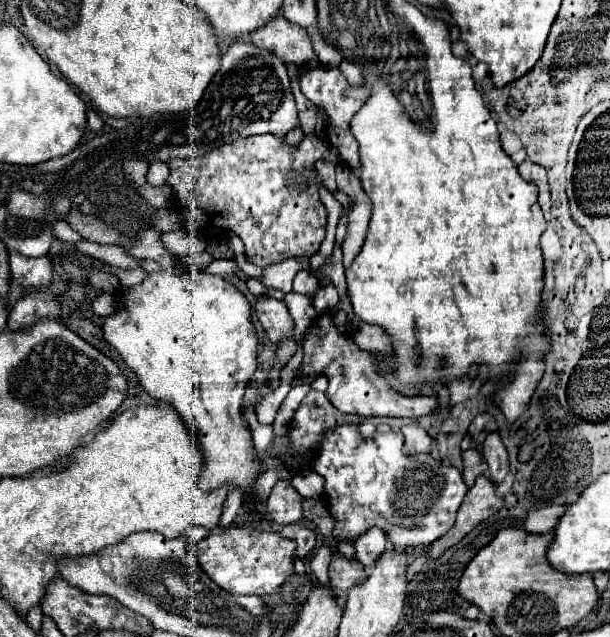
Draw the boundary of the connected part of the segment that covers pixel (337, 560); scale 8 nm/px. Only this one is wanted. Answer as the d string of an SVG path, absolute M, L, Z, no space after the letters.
M333 552L331 562L329 562L329 578L333 584L333 590L339 598L347 596L347 590L355 584L361 584L365 574L365 566L359 564L357 558L345 558L339 552Z

